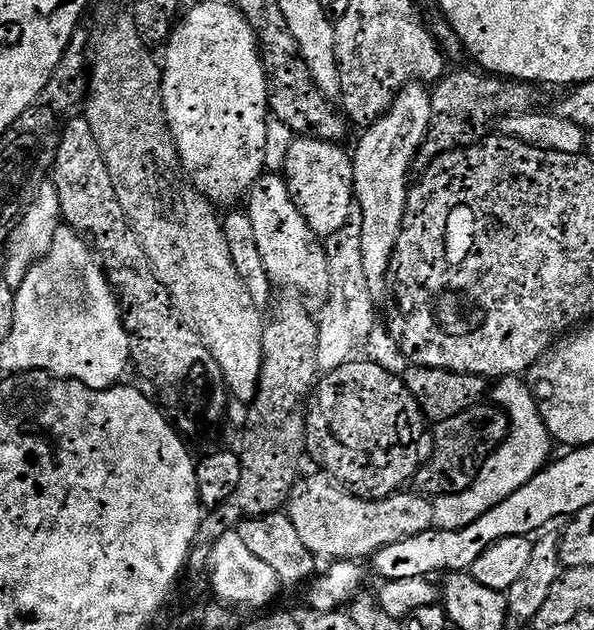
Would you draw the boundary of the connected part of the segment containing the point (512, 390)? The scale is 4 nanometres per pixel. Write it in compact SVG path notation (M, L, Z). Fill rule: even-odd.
M504 376L492 388L492 402L500 407L509 419L508 437L489 455L480 467L472 485L463 493L439 496L432 500L433 524L438 530L458 531L477 521L483 513L501 504L511 493L517 492L548 466L551 459L551 436L541 427L537 403L532 399L532 391L520 376Z

